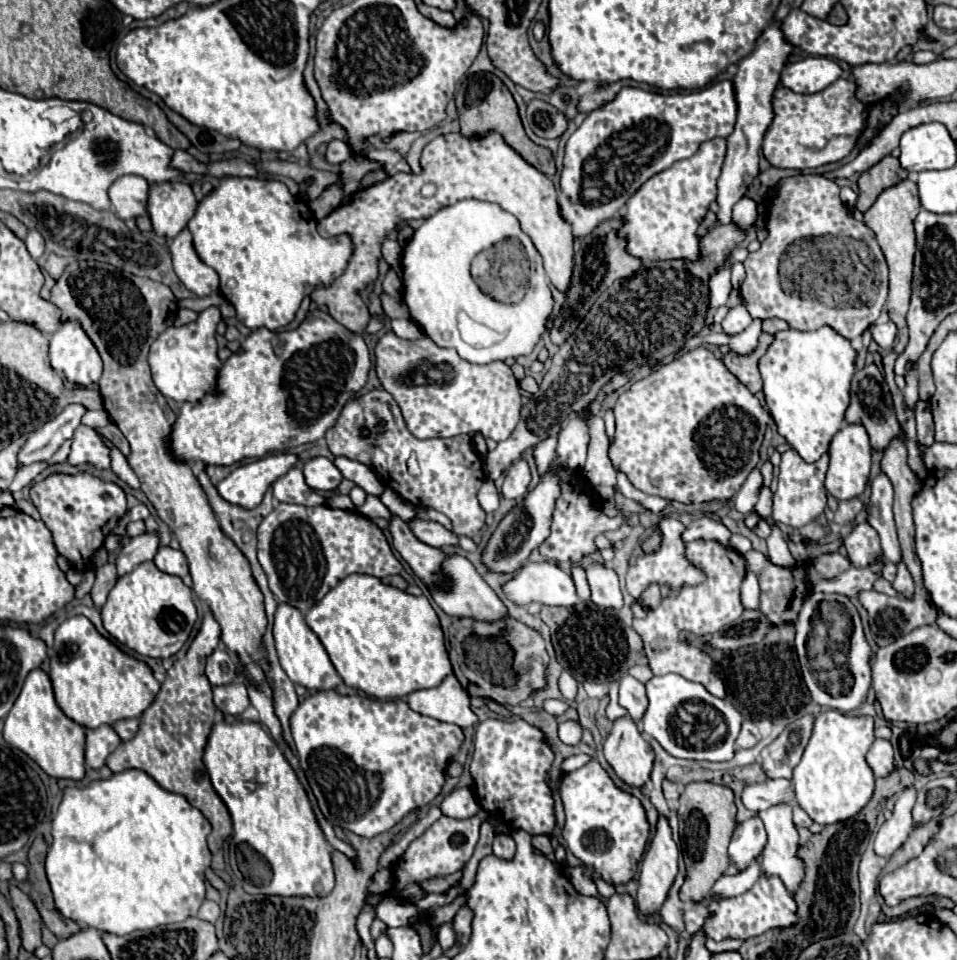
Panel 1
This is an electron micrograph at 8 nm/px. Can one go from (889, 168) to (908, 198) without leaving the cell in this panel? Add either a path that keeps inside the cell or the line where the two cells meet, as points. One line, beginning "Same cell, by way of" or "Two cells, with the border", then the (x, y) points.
Two cells, with the border (864, 213), (873, 206), (881, 192), (912, 177)

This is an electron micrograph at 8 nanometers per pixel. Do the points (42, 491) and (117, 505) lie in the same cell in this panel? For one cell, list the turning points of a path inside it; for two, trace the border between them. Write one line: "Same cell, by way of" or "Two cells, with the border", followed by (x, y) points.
Same cell, by way of (87, 495), (106, 515), (112, 510)

